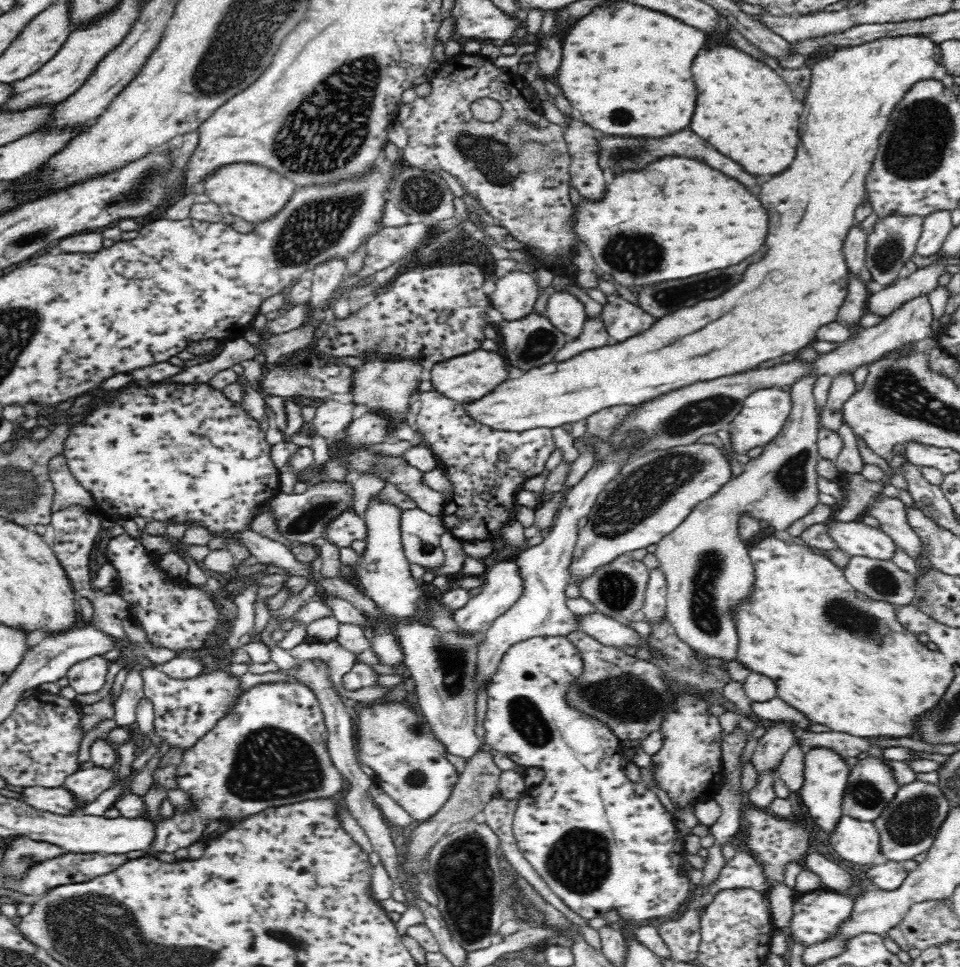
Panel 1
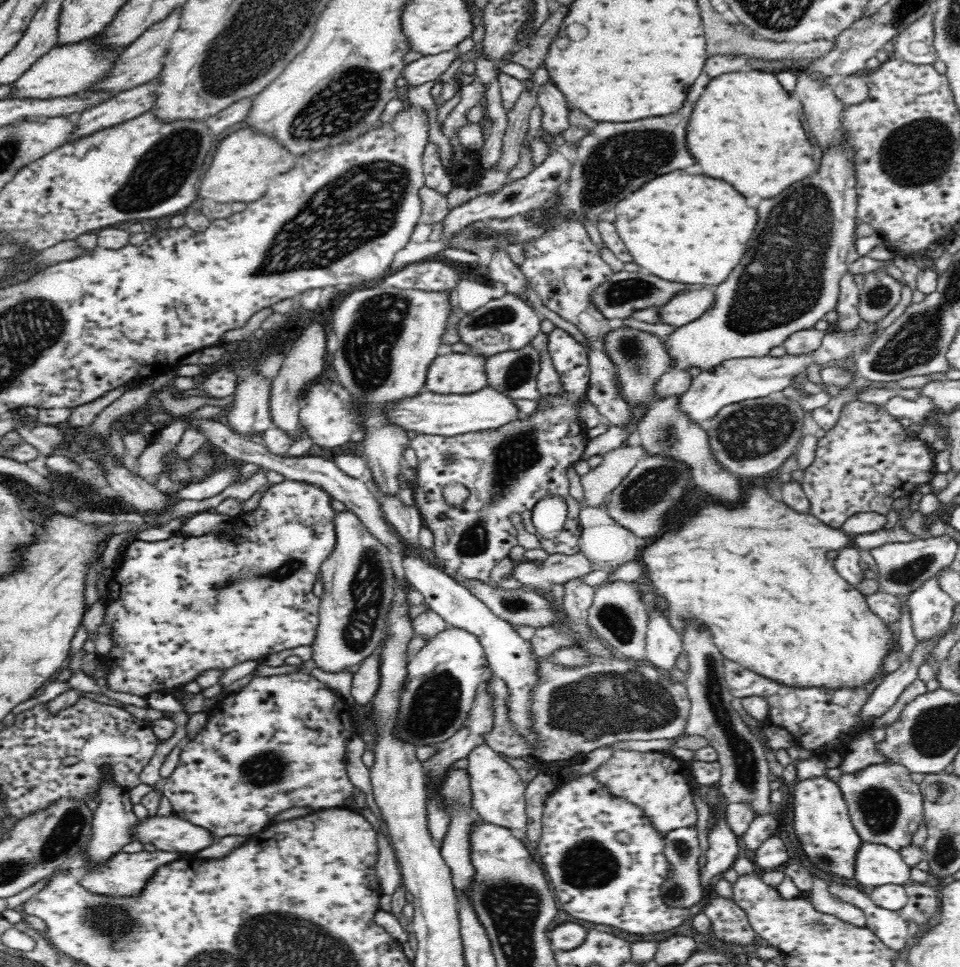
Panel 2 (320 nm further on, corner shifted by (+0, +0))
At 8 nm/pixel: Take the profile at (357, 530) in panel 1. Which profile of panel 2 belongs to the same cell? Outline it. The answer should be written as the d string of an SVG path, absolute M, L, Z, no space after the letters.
M286 479L268 489L263 494L256 509L242 511L233 517L232 534L227 534L227 532L214 534L212 532L212 534L204 534L204 536L190 536L177 533L164 540L155 542L134 541L130 544L107 586L108 602L105 617L102 620L102 623L108 627L108 638L111 640L111 648L108 654L104 654L102 658L102 667L106 671L106 678L104 679L106 686L114 692L128 692L128 694L136 694L136 696L144 698L153 692L173 694L176 689L182 688L189 682L196 681L196 678L207 670L225 672L247 660L256 660L256 662L262 663L267 659L267 656L282 652L282 650L306 646L306 644L311 645L316 638L321 601L312 590L314 590L314 584L320 580L318 574L321 564L332 554L337 544L334 523L332 522L335 511L330 505L331 499L328 493L322 491L316 485Z

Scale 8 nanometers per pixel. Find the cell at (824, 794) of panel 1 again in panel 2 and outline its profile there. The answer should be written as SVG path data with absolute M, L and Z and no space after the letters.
M826 777L810 778L792 784L794 792L794 833L806 860L816 869L846 879L856 881L854 861L863 843L852 825L846 801L836 780Z

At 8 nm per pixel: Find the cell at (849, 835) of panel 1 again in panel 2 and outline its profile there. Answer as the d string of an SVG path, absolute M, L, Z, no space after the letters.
M863 841L854 861L856 881L866 889L878 888L892 884L894 886L906 886L910 882L911 868L902 860L901 854L888 845L868 844Z

